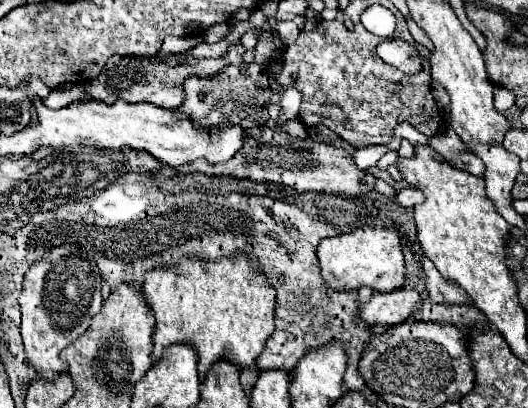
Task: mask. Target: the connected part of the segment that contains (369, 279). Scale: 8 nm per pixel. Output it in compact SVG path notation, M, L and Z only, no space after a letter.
M361 226L349 234L339 234L335 238L325 238L317 246L317 258L321 268L321 278L327 288L335 290L357 290L369 286L375 292L391 292L403 286L405 260L401 252L401 242L391 228Z

